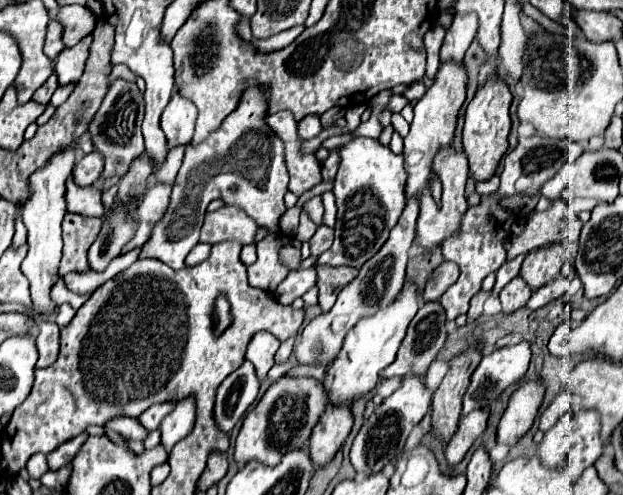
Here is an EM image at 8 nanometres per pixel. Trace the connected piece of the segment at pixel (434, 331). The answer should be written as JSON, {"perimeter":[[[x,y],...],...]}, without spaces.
{"perimeter":[[[426,302],[426,304],[422,304],[418,314],[414,316],[414,320],[408,326],[406,338],[402,340],[402,346],[398,350],[396,360],[388,368],[382,370],[380,378],[404,378],[406,374],[416,374],[416,376],[424,378],[428,366],[432,364],[432,360],[436,360],[440,348],[446,342],[444,322],[446,322],[446,314],[444,314],[444,308],[440,306],[440,302]]]}

